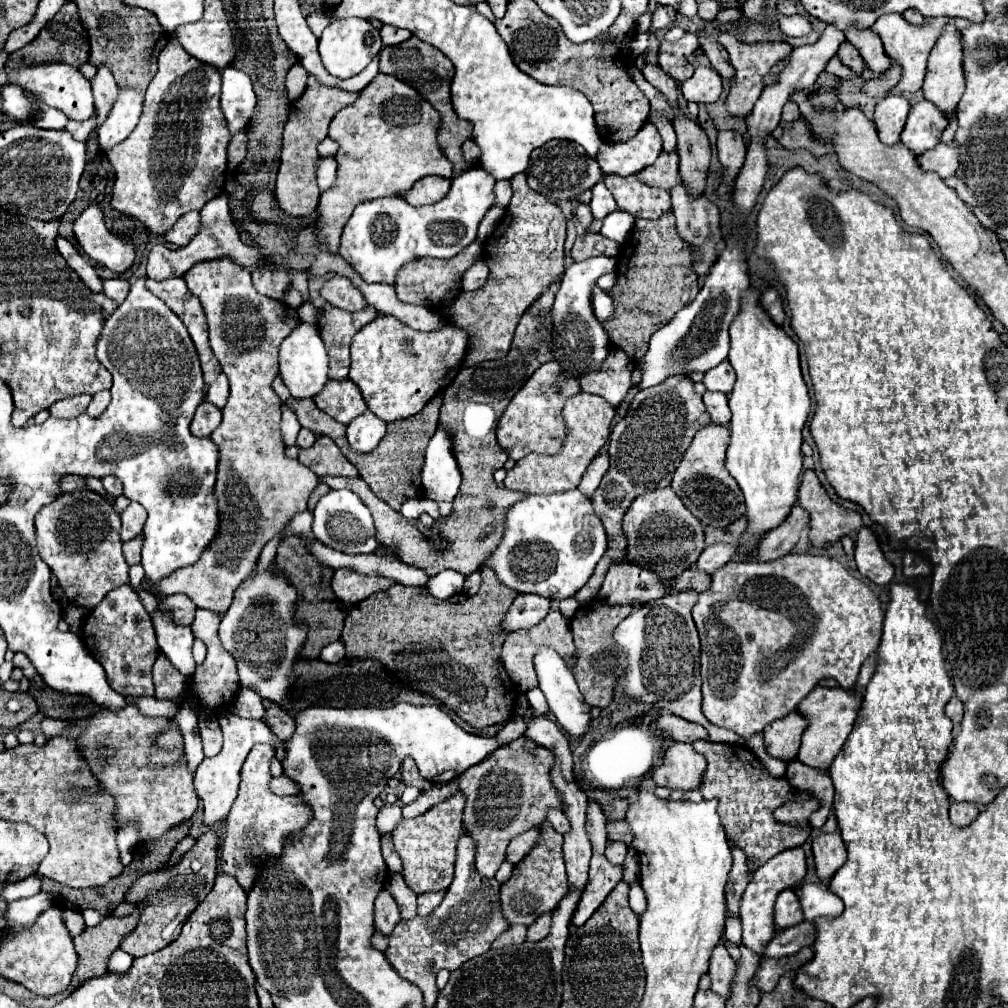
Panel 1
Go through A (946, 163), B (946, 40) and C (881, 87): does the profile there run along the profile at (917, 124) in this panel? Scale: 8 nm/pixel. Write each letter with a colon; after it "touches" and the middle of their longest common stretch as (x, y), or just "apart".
A: touches (928, 149)
B: touches (937, 107)
C: apart

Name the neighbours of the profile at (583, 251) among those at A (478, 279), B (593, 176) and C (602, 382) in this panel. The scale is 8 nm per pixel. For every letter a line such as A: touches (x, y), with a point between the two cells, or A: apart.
A: apart
B: apart
C: apart

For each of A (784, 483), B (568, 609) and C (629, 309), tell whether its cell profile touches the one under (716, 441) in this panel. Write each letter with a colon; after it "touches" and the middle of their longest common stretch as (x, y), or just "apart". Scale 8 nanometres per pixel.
A: touches (730, 473)
B: apart
C: apart

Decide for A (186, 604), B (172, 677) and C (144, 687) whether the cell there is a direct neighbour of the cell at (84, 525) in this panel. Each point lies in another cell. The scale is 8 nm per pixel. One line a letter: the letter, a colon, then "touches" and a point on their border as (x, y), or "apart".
A: apart
B: apart
C: touches (107, 594)

